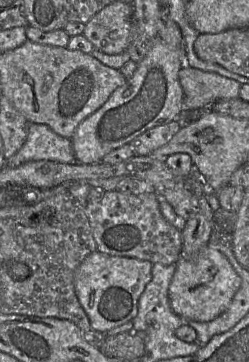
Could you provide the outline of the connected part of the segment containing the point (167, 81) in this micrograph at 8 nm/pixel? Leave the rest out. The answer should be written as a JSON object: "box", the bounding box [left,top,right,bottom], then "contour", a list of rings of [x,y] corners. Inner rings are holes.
{"box":[70,36,187,163],"contour":[[[159,36],[150,40],[150,48],[146,56],[138,63],[133,75],[123,86],[118,87],[98,110],[77,126],[70,139],[77,163],[101,163],[103,157],[110,151],[129,144],[145,131],[177,120],[184,112],[183,89],[178,77],[179,71],[184,66],[187,65],[186,53],[183,48],[170,47]]]}

